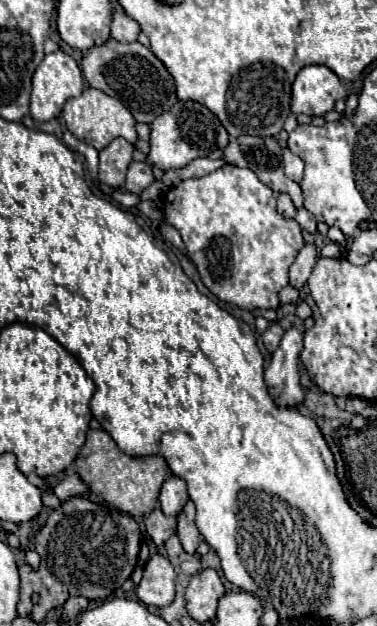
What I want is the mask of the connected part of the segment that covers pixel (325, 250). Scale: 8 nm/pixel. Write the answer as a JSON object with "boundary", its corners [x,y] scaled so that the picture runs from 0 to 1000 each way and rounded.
{"boundary":[[[870,385],[870,388],[865,388],[854,398],[849,398],[849,409],[886,414],[915,412],[912,395],[907,395],[907,391],[897,391],[897,388],[881,388],[881,385]]]}

